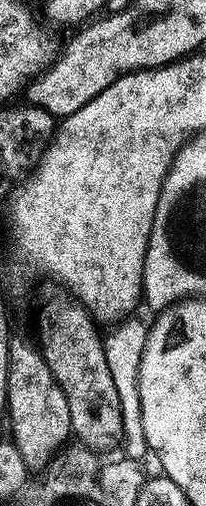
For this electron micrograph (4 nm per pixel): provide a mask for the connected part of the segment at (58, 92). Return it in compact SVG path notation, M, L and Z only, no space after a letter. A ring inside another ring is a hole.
M114 16L106 19L85 25L85 29L67 44L64 54L60 54L38 79L28 84L26 98L29 103L46 109L56 118L65 118L94 100L96 94L102 93L125 73L148 68L144 26L126 25Z

